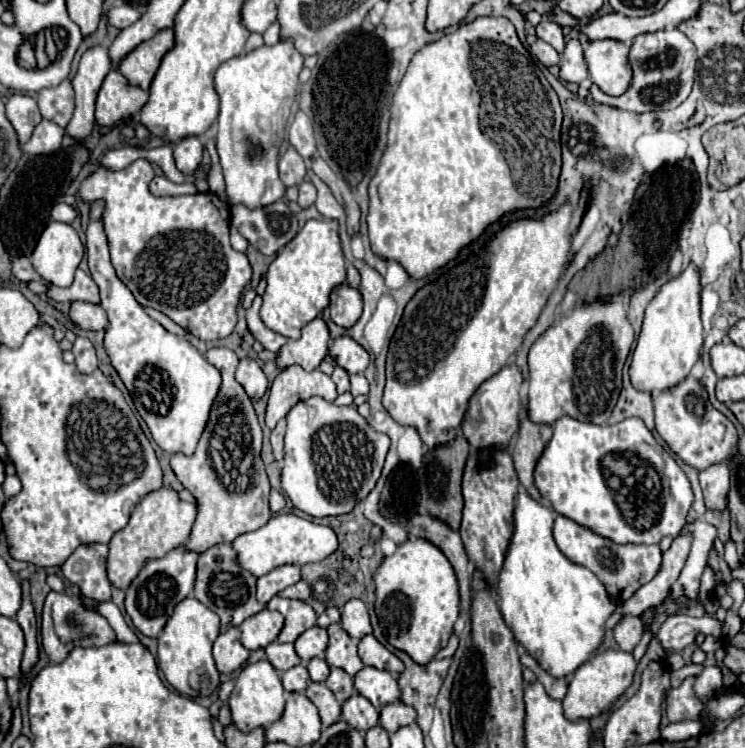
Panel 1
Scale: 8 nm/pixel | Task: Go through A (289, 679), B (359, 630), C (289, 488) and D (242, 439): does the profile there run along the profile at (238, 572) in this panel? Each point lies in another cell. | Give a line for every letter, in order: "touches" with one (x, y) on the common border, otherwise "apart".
A: apart
B: apart
C: apart
D: touches (215, 545)

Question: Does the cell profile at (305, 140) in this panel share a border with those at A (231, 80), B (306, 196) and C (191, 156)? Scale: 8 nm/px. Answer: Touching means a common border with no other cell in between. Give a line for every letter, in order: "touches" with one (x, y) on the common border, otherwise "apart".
A: touches (287, 126)
B: apart
C: apart

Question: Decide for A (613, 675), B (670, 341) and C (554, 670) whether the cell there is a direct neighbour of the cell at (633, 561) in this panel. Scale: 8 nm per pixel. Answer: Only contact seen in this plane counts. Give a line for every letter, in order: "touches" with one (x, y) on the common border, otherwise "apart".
A: apart
B: apart
C: touches (579, 564)

